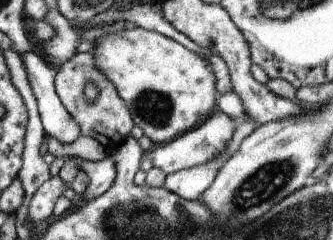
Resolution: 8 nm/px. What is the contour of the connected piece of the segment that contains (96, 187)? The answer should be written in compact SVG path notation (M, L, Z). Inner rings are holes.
M107 155L105 159L97 161L97 163L89 163L89 161L81 161L81 159L75 159L75 163L79 165L81 171L87 173L89 177L89 185L85 189L85 193L79 197L79 201L75 201L77 205L83 205L87 201L93 201L95 197L103 195L113 183L115 183L115 177L117 177L117 169L115 169L115 161L111 155Z

